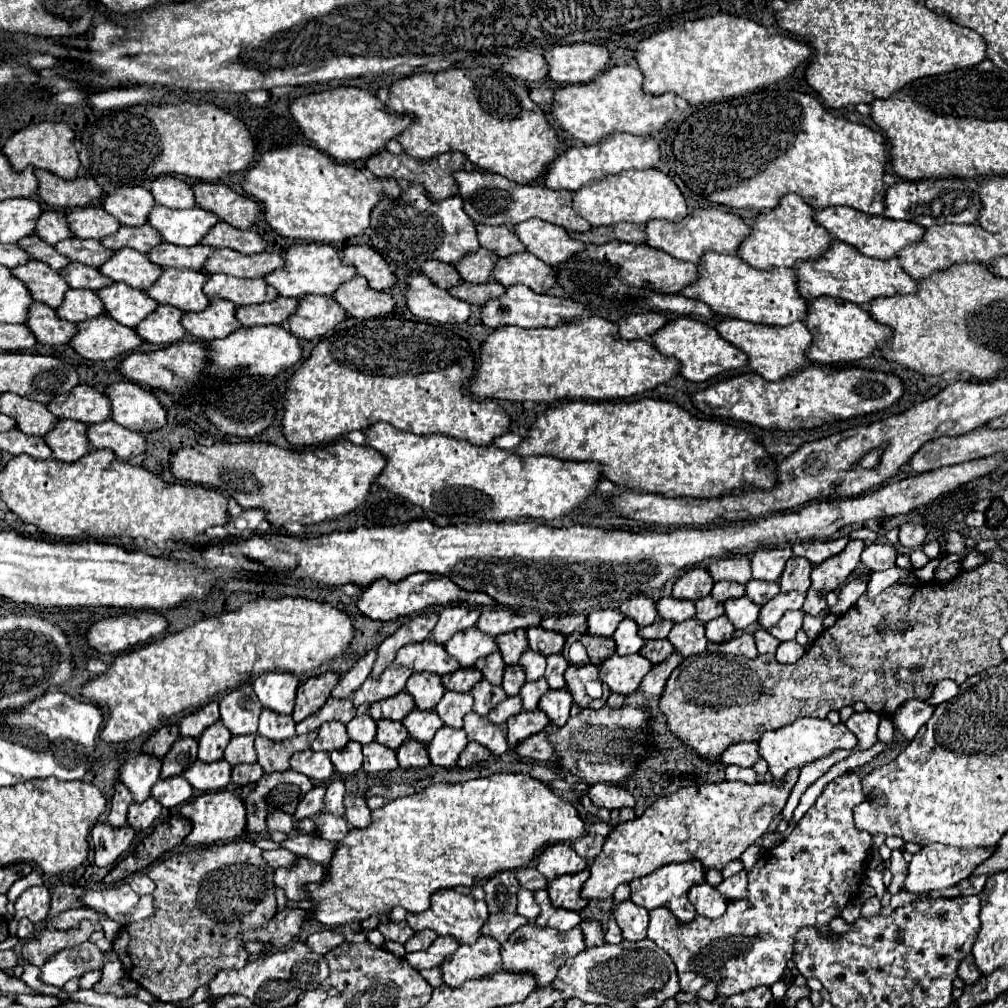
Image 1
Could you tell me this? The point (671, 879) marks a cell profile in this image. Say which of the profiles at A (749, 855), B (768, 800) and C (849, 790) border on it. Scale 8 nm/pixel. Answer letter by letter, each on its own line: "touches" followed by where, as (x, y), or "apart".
A: apart
B: touches (670, 863)
C: touches (673, 915)

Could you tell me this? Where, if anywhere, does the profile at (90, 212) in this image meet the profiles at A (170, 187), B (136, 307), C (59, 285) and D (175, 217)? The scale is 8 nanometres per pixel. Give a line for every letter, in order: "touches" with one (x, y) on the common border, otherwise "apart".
A: apart
B: apart
C: apart
D: apart

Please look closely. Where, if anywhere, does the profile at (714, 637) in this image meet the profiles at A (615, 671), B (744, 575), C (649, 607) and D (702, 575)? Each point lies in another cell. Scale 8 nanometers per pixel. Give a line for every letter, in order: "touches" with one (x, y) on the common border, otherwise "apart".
A: apart
B: apart
C: apart
D: apart

